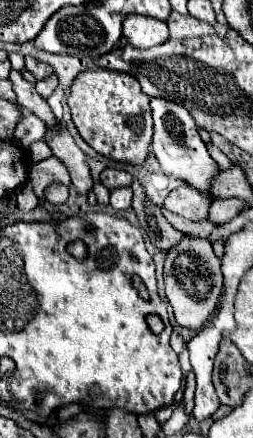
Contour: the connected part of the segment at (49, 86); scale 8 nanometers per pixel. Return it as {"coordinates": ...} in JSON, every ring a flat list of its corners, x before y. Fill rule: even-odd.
{"coordinates":[[52,74,52,76,46,78,46,80,38,80,38,92,40,92,40,96,50,96,50,94,54,92,56,84,58,84,56,74]]}

